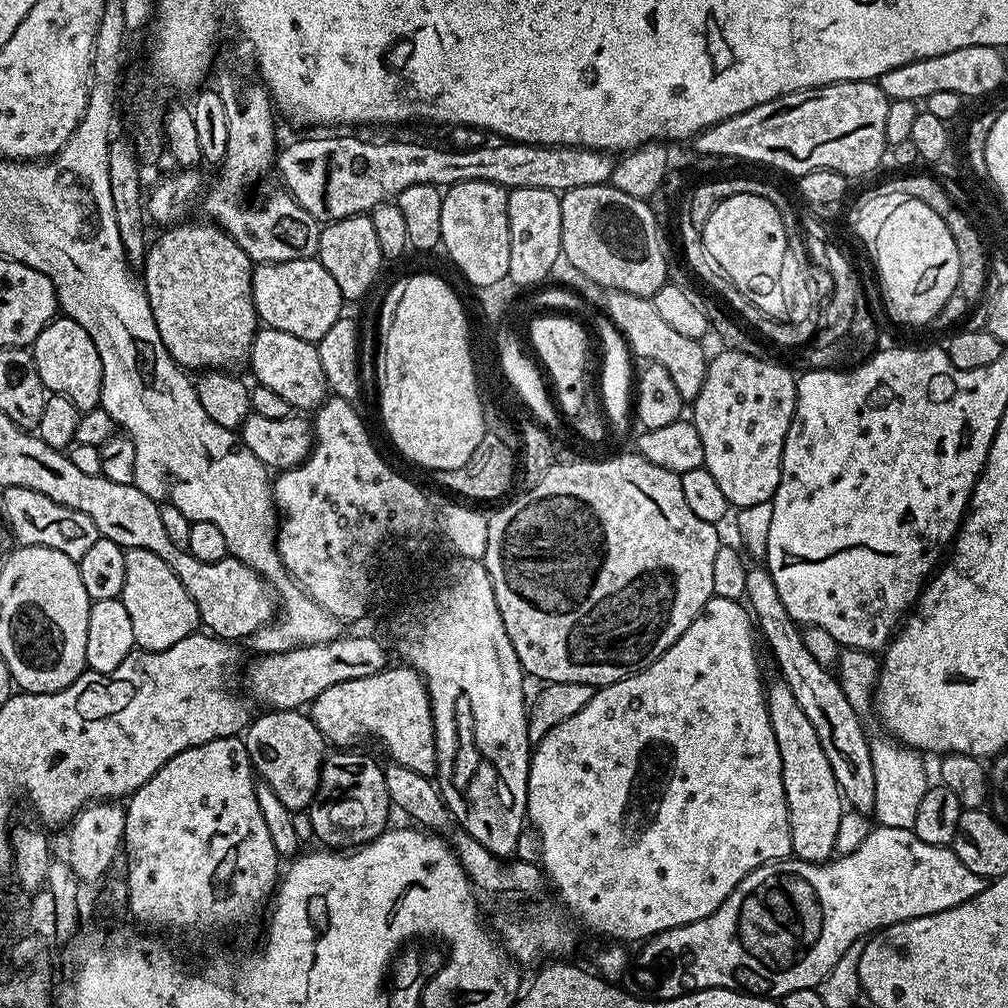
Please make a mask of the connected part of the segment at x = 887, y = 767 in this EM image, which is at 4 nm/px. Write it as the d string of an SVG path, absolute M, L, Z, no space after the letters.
M890 736L873 737L870 742L871 761L874 767L876 822L887 828L912 828L918 814L919 803L930 787L923 755L917 750L901 744Z

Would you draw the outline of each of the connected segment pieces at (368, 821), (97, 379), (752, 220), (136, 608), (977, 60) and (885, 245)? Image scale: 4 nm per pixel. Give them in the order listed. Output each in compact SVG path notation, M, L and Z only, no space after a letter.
M332 750L324 757L324 765L320 767L320 781L316 787L316 793L312 799L312 803L308 805L306 811L310 814L310 822L312 823L312 835L318 841L321 840L321 845L327 846L332 850L355 850L362 844L369 844L374 838L378 838L389 827L388 815L393 815L392 799L386 790L386 778L384 777L384 768L372 756L363 756L360 752L352 752L356 750Z
M67 318L52 319L31 344L30 351L36 363L38 378L42 378L49 393L70 398L70 402L74 402L74 406L78 406L81 413L99 405L102 390L102 358L98 358L98 350L90 334L86 334L86 330L78 326L78 322Z
M750 193L734 194L721 201L703 228L704 248L712 249L719 263L732 271L734 286L748 292L748 296L752 296L752 300L756 300L760 308L766 309L767 316L775 318L785 315L784 296L780 296L780 256L784 256L784 240L789 235L789 229L784 228L776 207L766 198Z
M130 548L124 557L126 582L118 599L126 606L126 614L130 614L136 648L146 652L164 652L174 646L174 642L182 642L182 638L193 635L201 627L198 606L194 606L194 598L186 594L186 586L178 582L174 570L170 570L158 554L150 554L150 550Z
M962 46L962 50L950 50L950 54L938 54L934 58L922 58L918 62L898 66L882 74L878 83L889 101L924 102L930 94L939 94L941 90L965 98L984 96L1004 80L1004 55L1001 49L990 46Z
M922 202L896 208L880 232L880 260L874 265L892 316L900 324L931 325L958 286L958 246L942 218Z

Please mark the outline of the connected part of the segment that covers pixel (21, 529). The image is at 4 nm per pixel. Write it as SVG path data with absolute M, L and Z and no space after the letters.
M5 487L4 492L4 516L12 527L14 535L20 539L24 546L46 546L50 550L62 550L74 561L80 561L82 554L94 546L94 542L101 539L101 534L90 522L86 514L78 510L70 510L70 506L62 506L46 494L38 494L29 488Z

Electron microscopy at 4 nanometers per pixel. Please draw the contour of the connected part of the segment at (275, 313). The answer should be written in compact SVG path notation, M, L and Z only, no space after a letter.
M316 258L256 264L252 269L252 297L256 315L267 327L286 330L286 334L294 334L294 338L313 342L318 342L322 334L340 320L346 307L338 282L330 278L330 270Z

